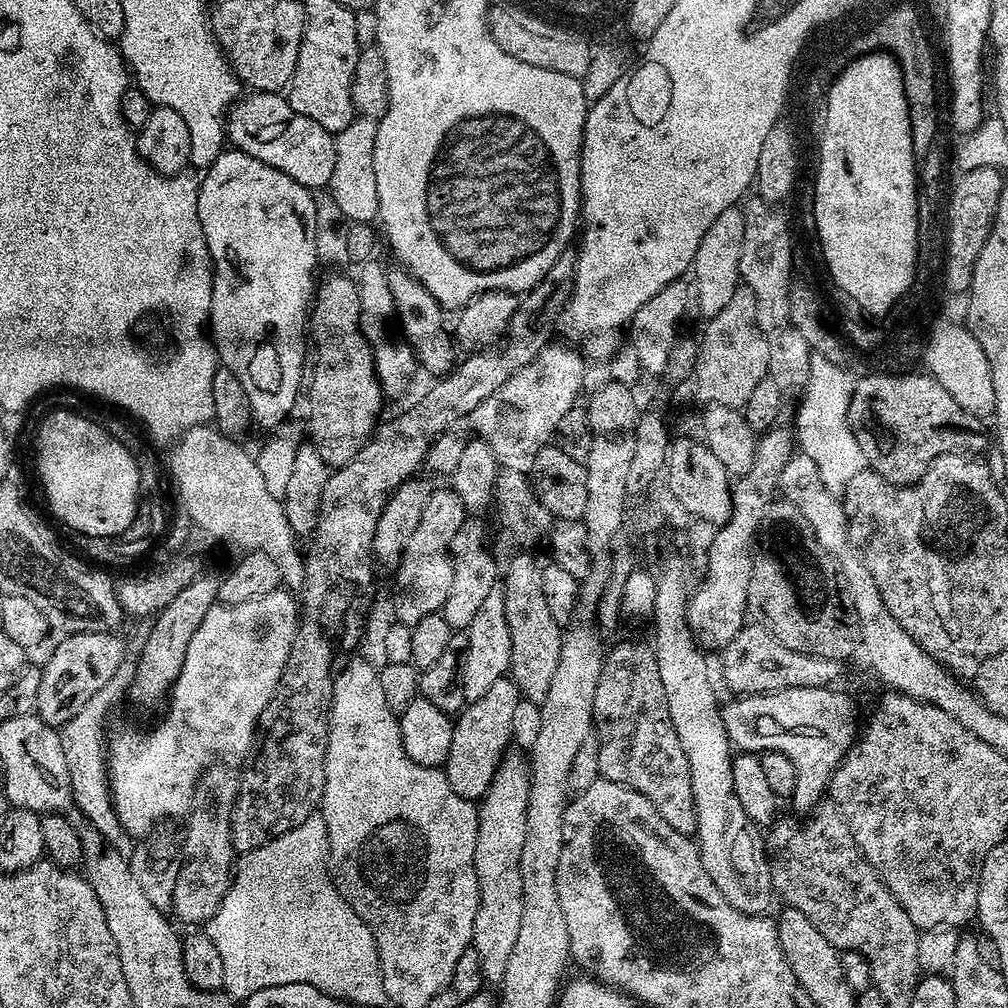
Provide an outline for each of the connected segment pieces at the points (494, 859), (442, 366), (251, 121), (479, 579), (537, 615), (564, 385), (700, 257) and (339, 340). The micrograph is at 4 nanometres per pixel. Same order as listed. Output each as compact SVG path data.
M515 750L505 752L500 759L498 770L486 790L483 800L479 801L478 842L474 842L474 870L478 874L478 914L474 918L471 947L476 952L480 963L480 973L492 986L499 985L506 974L506 961L510 958L510 950L514 950L514 942L518 939L518 929L522 923L522 870L518 870L518 862L522 862L522 845L526 843L526 802L530 798L530 774L528 773L529 757Z
M402 266L395 267L387 269L388 285L395 323L400 323L400 328L404 331L403 343L411 348L421 369L428 368L432 378L440 378L452 372L458 364L458 344L450 331L450 320L444 317L447 316L446 309L436 301L434 294L430 294L430 290L426 290L426 286L422 286L422 282L418 282L418 278L411 276Z
M255 91L248 95L241 97L226 114L227 141L237 151L282 170L309 190L327 187L333 176L336 153L333 133L320 126L316 120L293 110L287 97L279 93Z
M464 519L462 526L458 526L458 534L454 534L450 542L454 578L450 581L450 594L446 594L442 615L453 630L467 630L470 622L474 622L474 614L478 614L482 602L489 597L490 590L498 587L496 560L488 549L488 528L480 520L483 519Z
M516 556L508 564L508 569L502 572L502 587L506 602L506 626L510 626L510 679L518 686L521 697L528 696L533 702L544 699L550 686L550 678L560 661L560 642L562 639L561 625L557 624L554 614L546 607L546 598L542 594L541 565L536 564L532 556Z
M548 344L534 361L516 371L492 396L482 400L452 428L467 438L476 435L487 442L503 467L523 471L541 449L553 441L563 415L577 405L577 398L583 393L587 367L577 349Z
M737 205L727 207L710 224L706 234L702 236L695 254L695 262L692 267L692 275L696 280L695 297L698 296L698 306L705 315L705 319L711 319L718 314L728 302L734 290L740 287L740 264L742 243L745 237L745 218L743 209Z
M343 271L333 272L336 272L333 276L319 281L310 305L310 344L316 347L316 357L313 360L311 357L310 379L306 384L306 432L325 464L339 466L351 462L376 431L381 419L382 389L376 376L374 349L360 328L356 281L351 275L343 276L340 273Z

